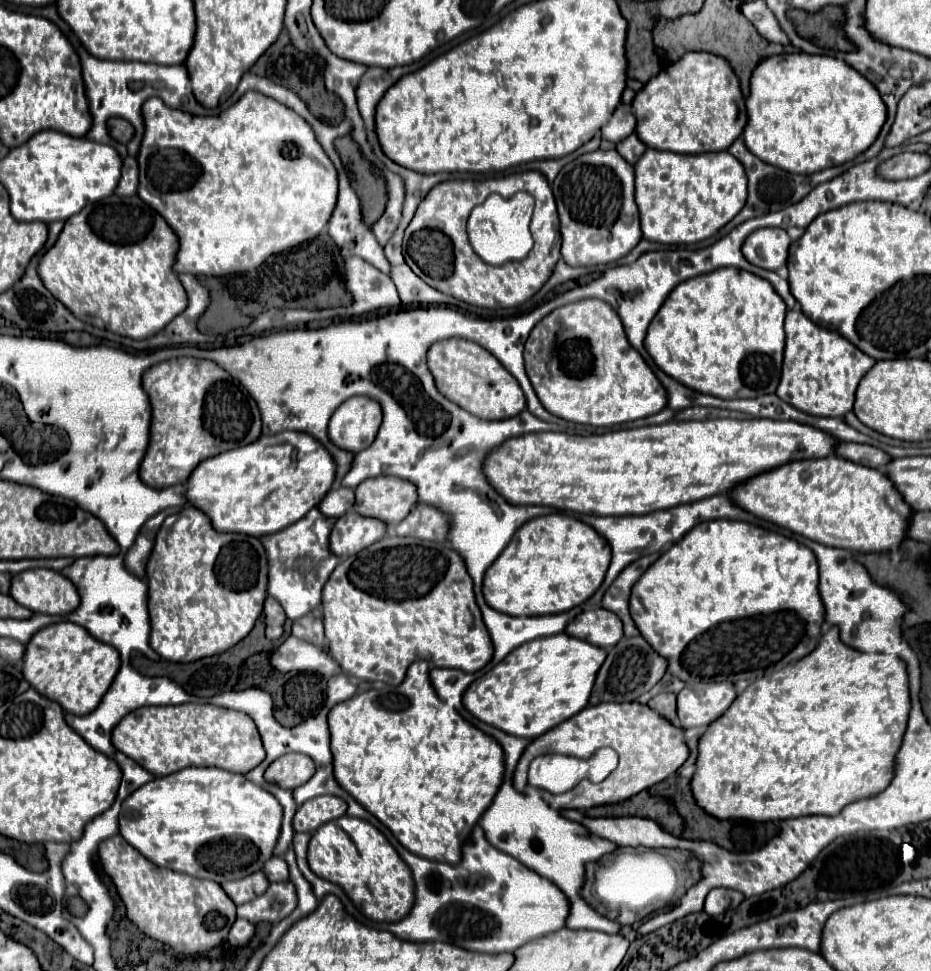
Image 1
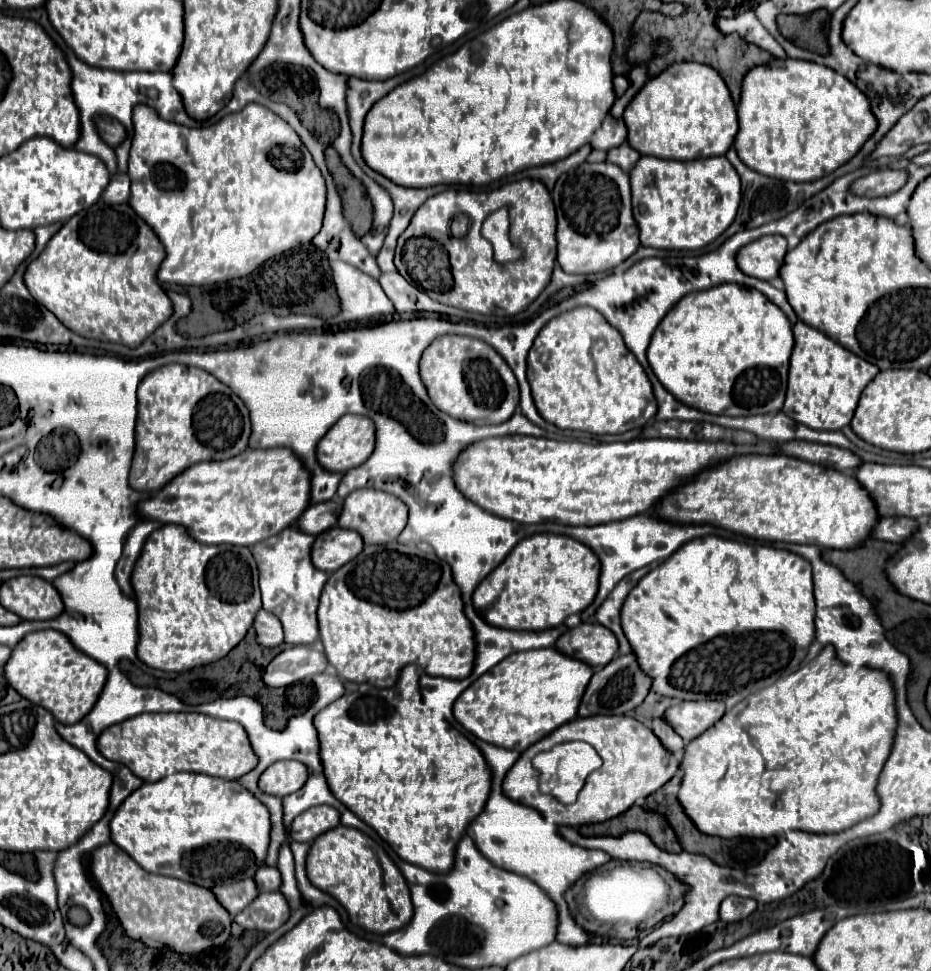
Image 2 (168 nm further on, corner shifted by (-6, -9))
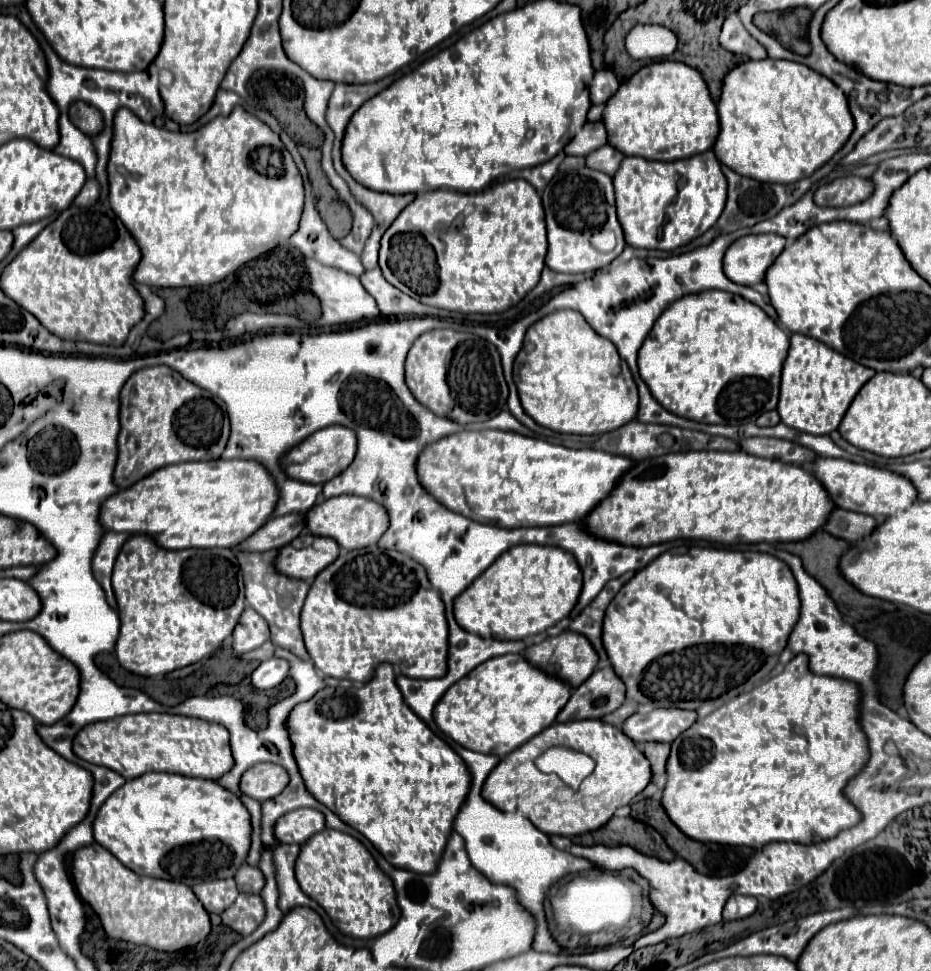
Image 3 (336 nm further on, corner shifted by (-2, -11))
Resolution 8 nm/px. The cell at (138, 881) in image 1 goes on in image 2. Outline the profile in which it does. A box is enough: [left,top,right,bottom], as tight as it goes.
[91,842,231,954]

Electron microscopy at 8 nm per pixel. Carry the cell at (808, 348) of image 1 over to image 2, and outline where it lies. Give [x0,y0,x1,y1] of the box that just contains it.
[783,320,879,430]

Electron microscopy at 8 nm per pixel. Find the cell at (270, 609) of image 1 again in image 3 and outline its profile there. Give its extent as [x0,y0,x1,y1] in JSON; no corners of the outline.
[231,608,269,654]

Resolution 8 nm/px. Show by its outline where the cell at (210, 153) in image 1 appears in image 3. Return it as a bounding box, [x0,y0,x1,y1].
[107,106,303,288]

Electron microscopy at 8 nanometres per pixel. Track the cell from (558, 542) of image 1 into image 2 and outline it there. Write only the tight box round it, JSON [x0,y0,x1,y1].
[473,534,601,628]

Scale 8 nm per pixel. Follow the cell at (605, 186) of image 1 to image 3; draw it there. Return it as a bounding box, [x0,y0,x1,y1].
[543,168,625,274]

